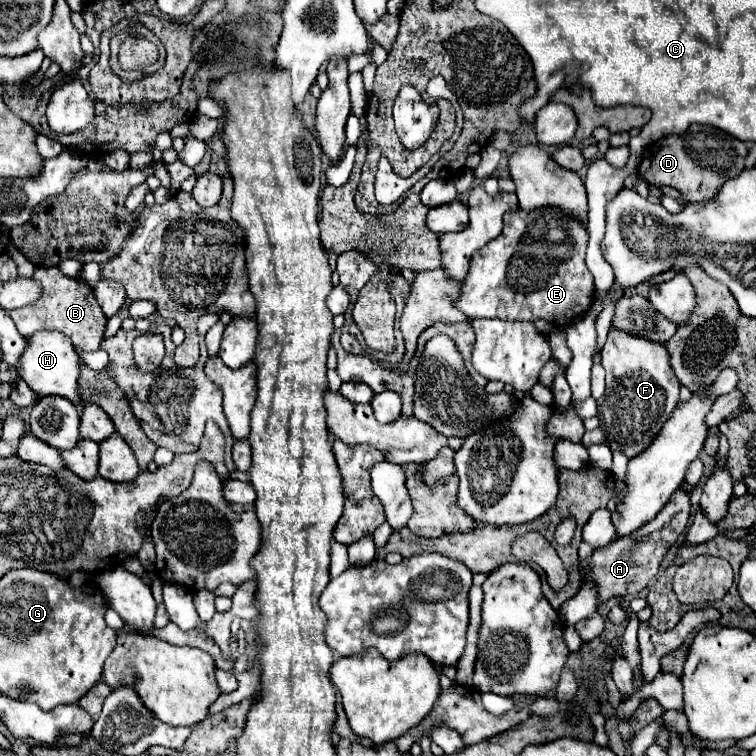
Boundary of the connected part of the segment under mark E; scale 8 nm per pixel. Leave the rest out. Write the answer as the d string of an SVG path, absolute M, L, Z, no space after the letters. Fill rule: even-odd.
M534 208L532 212L516 210L504 214L502 232L486 246L478 248L470 260L470 272L464 280L462 294L456 300L456 308L462 310L470 320L476 318L500 318L500 320L530 320L544 318L550 324L564 328L580 318L594 302L594 278L586 268L586 246L588 230L580 220L564 216L560 208Z

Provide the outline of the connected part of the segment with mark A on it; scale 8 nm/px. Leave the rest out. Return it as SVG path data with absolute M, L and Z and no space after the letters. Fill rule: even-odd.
M676 490L672 494L672 500L658 512L658 516L648 522L644 528L634 532L632 536L622 536L610 546L594 552L590 566L596 572L596 584L598 584L598 600L606 602L612 596L628 596L638 594L644 588L650 586L654 576L658 574L660 562L666 556L668 548L682 538L684 530L690 522L690 500L688 494L682 490Z

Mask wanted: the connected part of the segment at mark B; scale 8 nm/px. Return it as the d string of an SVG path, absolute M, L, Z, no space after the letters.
M36 268L34 276L36 276L36 280L40 280L40 284L44 288L42 298L30 306L6 310L6 313L10 314L10 318L14 320L18 332L22 336L32 336L36 330L54 328L54 330L60 330L62 334L66 334L72 340L74 348L78 348L82 352L98 350L104 340L108 318L104 316L102 308L98 306L98 302L94 298L94 290L84 280L64 276L58 268Z

